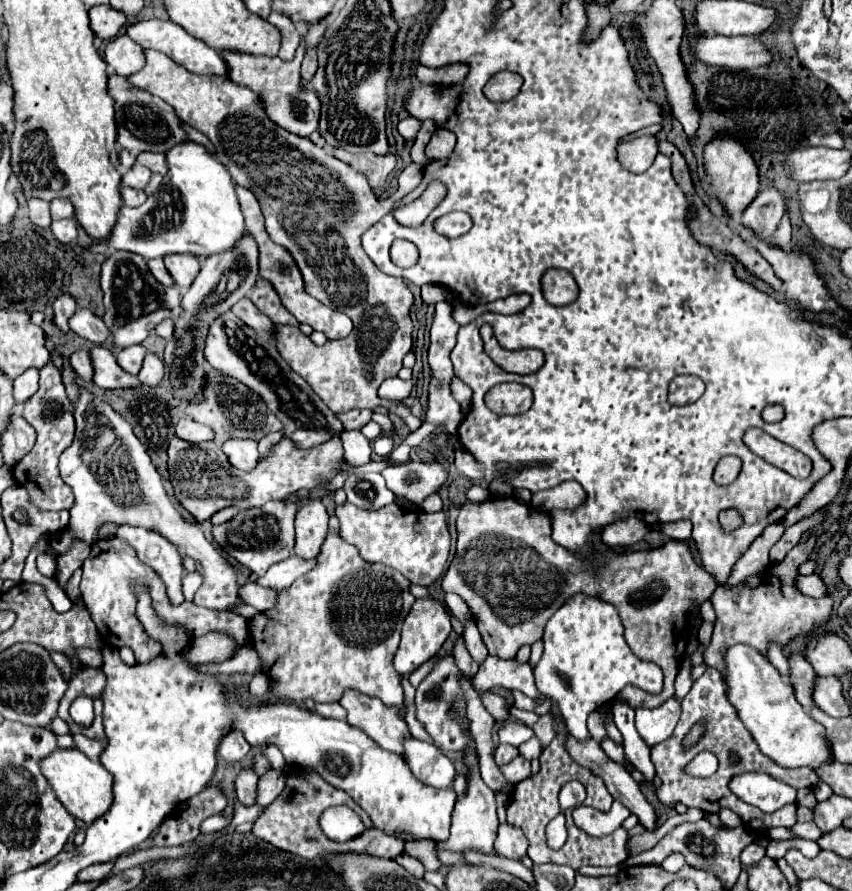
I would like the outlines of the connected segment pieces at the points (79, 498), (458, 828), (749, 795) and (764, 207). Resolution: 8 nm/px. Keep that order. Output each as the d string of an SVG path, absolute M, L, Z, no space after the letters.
M82 389L78 397L74 419L74 443L60 457L60 475L76 495L68 523L74 537L82 541L96 541L96 529L104 523L128 523L154 529L204 567L204 585L194 597L196 605L218 611L232 611L232 607L242 605L240 587L248 583L248 577L220 555L214 543L204 537L198 523L182 519L180 511L172 505L162 487L160 473L152 465L144 445L138 441L128 421L124 421L106 401L94 397L88 389Z
M470 743L466 747L466 763L474 765L472 771L468 773L468 793L456 803L454 813L452 813L452 831L448 841L438 843L438 849L450 849L450 851L468 851L468 849L478 849L482 853L494 853L494 839L496 839L496 829L498 829L498 817L496 817L496 793L482 781L478 765L476 765L476 755L474 755L474 745Z
M760 771L738 773L738 777L732 777L732 783L728 785L738 799L752 803L766 813L774 813L776 809L796 801L796 789Z
M768 185L760 189L756 199L746 207L742 215L742 225L754 229L756 235L766 239L774 235L784 211L786 211L784 195L776 187Z

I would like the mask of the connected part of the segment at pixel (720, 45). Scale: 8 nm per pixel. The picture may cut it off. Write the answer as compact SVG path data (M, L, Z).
M710 37L698 39L696 57L708 65L730 69L752 69L772 63L772 53L756 37Z

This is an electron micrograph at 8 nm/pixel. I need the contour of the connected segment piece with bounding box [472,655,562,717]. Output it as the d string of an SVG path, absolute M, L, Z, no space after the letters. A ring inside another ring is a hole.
M488 655L474 676L472 685L475 690L489 690L492 687L518 689L532 699L548 699L551 702L551 712L562 717L556 702L550 697L544 697L544 693L536 689L530 663L518 663L516 659L498 659Z

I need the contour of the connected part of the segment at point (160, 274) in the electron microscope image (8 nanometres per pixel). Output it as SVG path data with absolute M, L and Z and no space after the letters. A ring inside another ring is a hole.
M158 257L158 259L150 259L150 261L148 261L148 267L150 267L152 275L154 275L160 283L164 283L164 285L174 285L172 275L168 273L168 269L164 267L164 263L162 263L160 257Z

